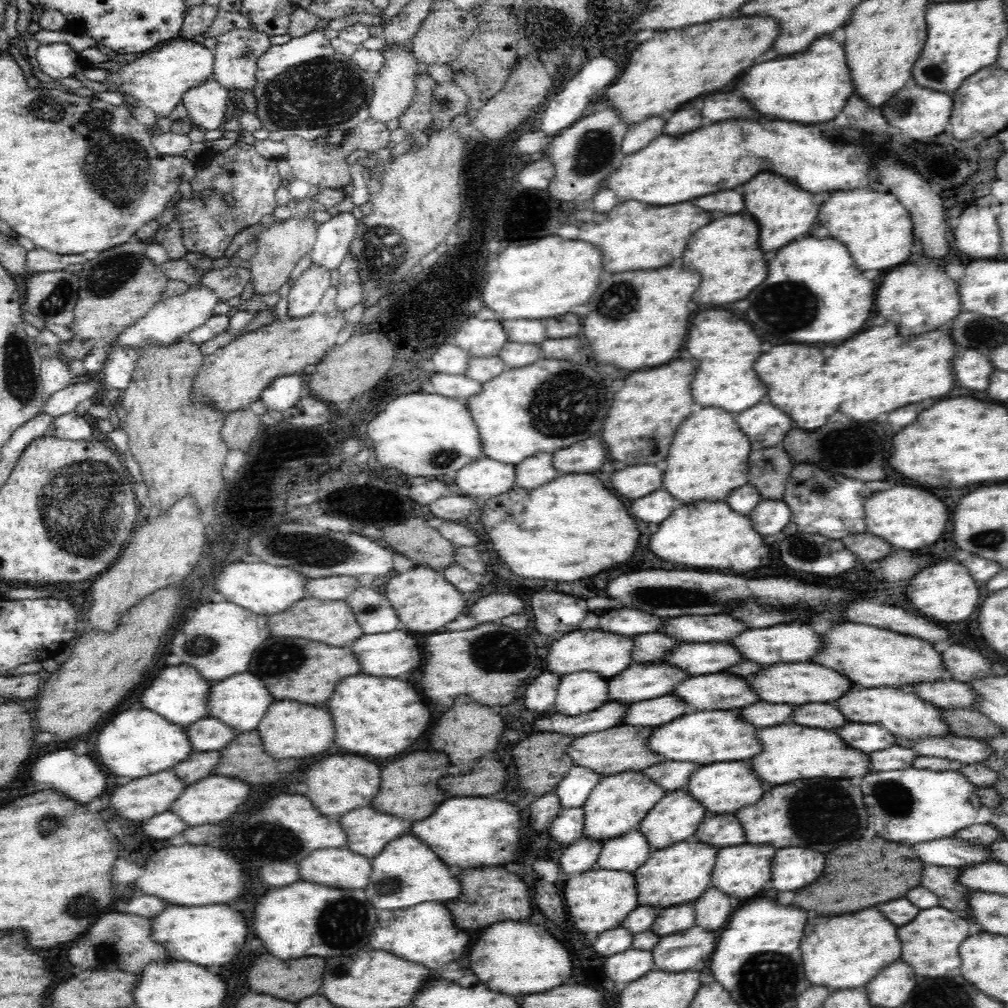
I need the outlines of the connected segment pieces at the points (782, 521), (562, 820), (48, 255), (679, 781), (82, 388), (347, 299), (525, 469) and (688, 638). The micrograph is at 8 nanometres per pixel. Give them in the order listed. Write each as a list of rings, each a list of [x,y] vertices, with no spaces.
[[[761,499],[754,509],[750,514],[752,524],[764,536],[781,532],[784,526],[791,521],[790,507],[784,499]]]
[[[584,807],[563,808],[551,822],[549,832],[552,840],[564,847],[570,846],[584,835]]]
[[[32,249],[26,254],[26,269],[32,273],[54,272],[70,264],[87,262],[89,256],[83,254],[56,254],[46,250]]]
[[[664,762],[664,764],[646,768],[646,770],[642,770],[642,773],[650,776],[652,780],[656,780],[656,784],[666,792],[672,792],[684,789],[688,778],[696,770],[698,770],[698,764],[694,764],[694,762]]]
[[[102,372],[94,373],[94,376],[85,382],[70,384],[64,390],[59,390],[54,394],[50,395],[50,398],[47,402],[44,403],[44,406],[40,408],[40,413],[46,413],[53,417],[59,417],[64,414],[68,414],[68,412],[72,412],[75,410],[76,406],[80,404],[82,401],[91,401],[100,392],[100,388],[102,388],[102,379],[100,379],[100,374]]]
[[[348,252],[344,262],[338,266],[339,284],[337,286],[336,306],[339,311],[350,310],[362,302],[362,280],[358,272],[357,257]]]
[[[537,452],[536,456],[530,456],[516,464],[516,485],[524,489],[539,488],[552,482],[560,472],[552,466],[552,454],[550,452]]]
[[[726,613],[704,616],[676,616],[666,618],[668,624],[660,628],[663,636],[682,638],[680,642],[720,643],[746,632],[748,626]]]

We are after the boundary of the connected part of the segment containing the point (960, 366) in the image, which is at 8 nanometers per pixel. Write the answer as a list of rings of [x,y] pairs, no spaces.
[[[964,350],[954,356],[954,372],[958,378],[958,386],[970,388],[970,390],[986,390],[990,384],[994,365],[982,356],[980,351]]]

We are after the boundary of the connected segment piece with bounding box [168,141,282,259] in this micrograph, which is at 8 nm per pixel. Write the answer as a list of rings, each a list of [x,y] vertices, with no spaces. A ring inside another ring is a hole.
[[[237,141],[226,152],[207,150],[198,160],[196,174],[191,180],[194,198],[185,198],[178,194],[169,202],[177,202],[174,219],[182,223],[182,238],[187,252],[199,252],[212,259],[226,256],[226,249],[236,234],[273,214],[277,207],[276,190],[281,186],[282,179],[278,173],[277,159],[262,157],[252,144]],[[200,165],[205,165],[200,169]],[[214,189],[216,194],[207,198],[197,197],[198,192]],[[230,193],[235,204],[228,205],[222,194]]]

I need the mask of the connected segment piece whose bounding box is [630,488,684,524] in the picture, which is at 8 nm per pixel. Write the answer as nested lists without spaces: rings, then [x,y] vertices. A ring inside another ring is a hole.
[[[660,488],[644,498],[634,500],[630,508],[632,508],[632,516],[636,516],[638,520],[660,524],[680,506],[684,506],[684,504],[680,504],[672,494],[668,494],[668,490]]]

